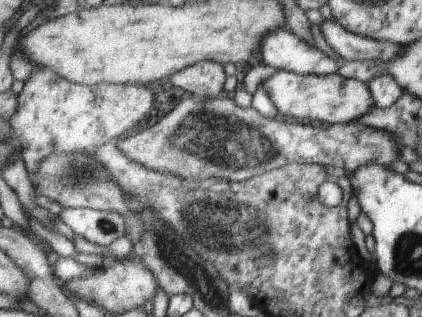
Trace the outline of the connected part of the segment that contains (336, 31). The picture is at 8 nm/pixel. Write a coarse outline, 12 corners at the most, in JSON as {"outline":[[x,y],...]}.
{"outline":[[331,20],[320,31],[340,62],[391,62],[401,44],[348,32]]}

